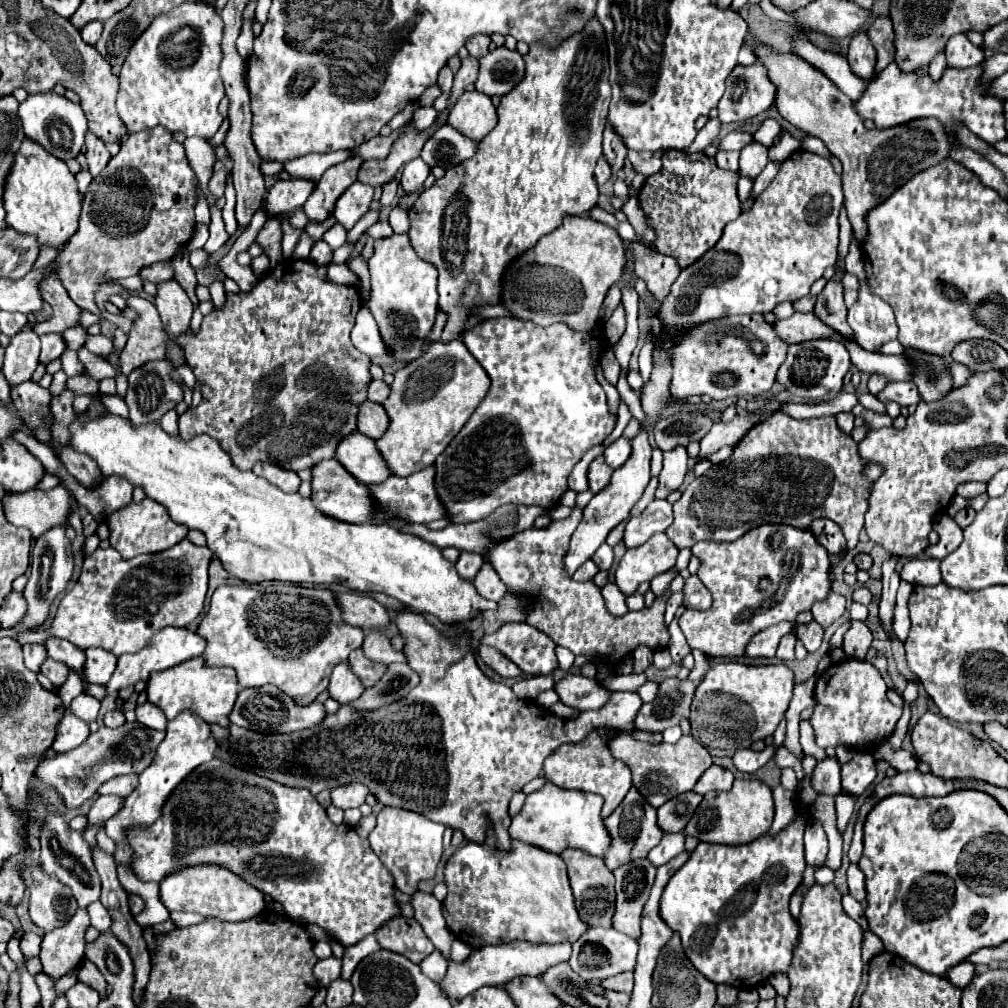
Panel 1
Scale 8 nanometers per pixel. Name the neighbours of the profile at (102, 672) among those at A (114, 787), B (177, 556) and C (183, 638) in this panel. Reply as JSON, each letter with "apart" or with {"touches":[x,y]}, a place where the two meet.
{"A":"apart","B":{"touches":[101,648]},"C":{"touches":[113,671]}}

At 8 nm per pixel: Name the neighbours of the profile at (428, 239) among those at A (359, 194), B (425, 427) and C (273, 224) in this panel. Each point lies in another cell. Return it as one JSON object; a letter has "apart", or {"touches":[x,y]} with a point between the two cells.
{"A":"apart","B":{"touches":[449,341]},"C":"apart"}

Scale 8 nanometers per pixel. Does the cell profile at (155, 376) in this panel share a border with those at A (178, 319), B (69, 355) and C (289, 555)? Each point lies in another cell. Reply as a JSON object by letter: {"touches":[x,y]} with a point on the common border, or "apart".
{"A":"apart","B":"apart","C":{"touches":[141,424]}}

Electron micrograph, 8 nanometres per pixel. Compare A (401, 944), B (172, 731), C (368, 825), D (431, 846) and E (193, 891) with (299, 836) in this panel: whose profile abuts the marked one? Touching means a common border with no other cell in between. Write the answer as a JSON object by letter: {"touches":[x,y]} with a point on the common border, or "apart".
{"A":{"touches":[386,921]},"B":{"touches":[160,811]},"C":{"touches":[359,835]},"D":{"touches":[381,861]},"E":{"touches":[220,866]}}

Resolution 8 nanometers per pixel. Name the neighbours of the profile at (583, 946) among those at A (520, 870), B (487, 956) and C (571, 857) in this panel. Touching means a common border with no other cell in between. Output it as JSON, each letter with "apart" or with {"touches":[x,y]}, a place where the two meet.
{"A":{"touches":[580,937]},"B":{"touches":[571,952]},"C":{"touches":[601,927]}}

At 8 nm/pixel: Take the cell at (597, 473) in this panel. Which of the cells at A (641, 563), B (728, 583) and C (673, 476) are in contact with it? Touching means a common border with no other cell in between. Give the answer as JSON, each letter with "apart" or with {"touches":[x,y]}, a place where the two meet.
{"A":"apart","B":"apart","C":"apart"}

